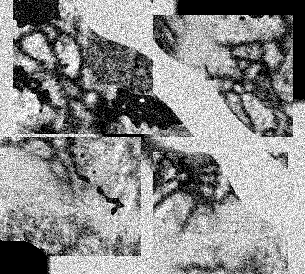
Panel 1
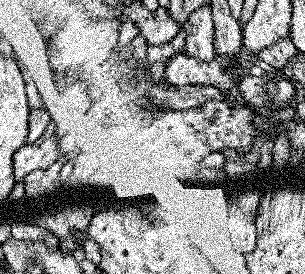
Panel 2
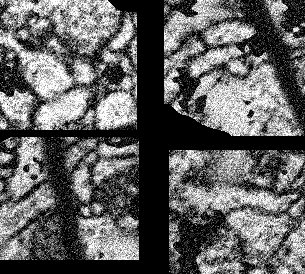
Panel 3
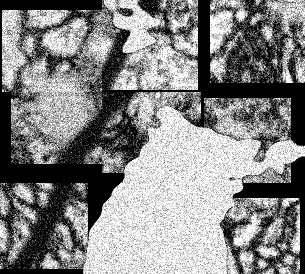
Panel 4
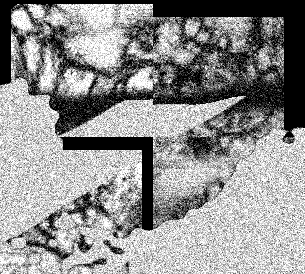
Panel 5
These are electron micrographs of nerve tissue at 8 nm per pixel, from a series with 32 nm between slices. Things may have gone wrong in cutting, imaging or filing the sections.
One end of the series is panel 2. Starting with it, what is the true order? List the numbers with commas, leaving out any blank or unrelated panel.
2, 5, 4, 1, 3

